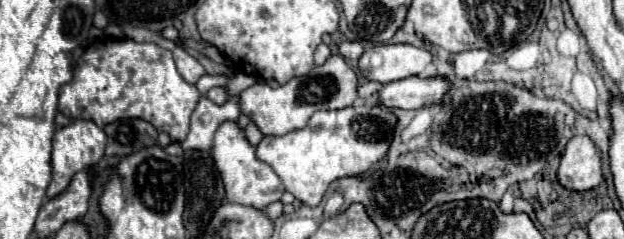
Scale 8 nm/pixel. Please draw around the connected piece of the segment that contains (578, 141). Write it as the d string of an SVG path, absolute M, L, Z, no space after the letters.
M585 135L569 139L559 171L557 171L557 181L569 189L569 191L589 191L601 183L601 159L599 153L593 145L593 141Z

